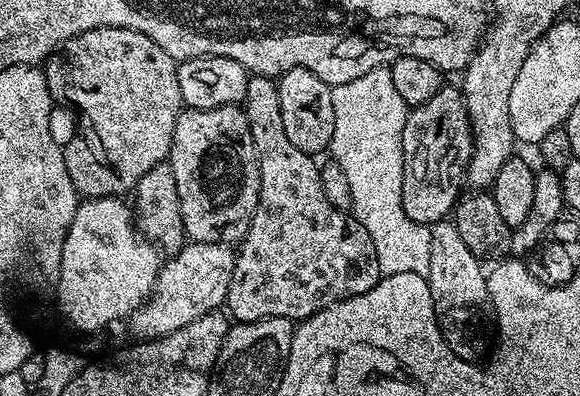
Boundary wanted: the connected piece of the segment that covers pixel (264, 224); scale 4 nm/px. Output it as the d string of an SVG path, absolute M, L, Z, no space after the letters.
M261 74L251 75L242 109L250 120L250 130L258 148L261 192L260 203L248 235L238 246L236 267L230 280L226 303L227 313L233 319L236 317L237 323L261 322L267 318L307 320L327 306L333 306L335 302L371 292L382 277L374 240L370 240L370 232L366 232L366 228L356 217L330 204L328 193L324 191L321 167L316 167L317 159L294 148L290 136L286 136L286 128L282 122L282 96L277 79Z

